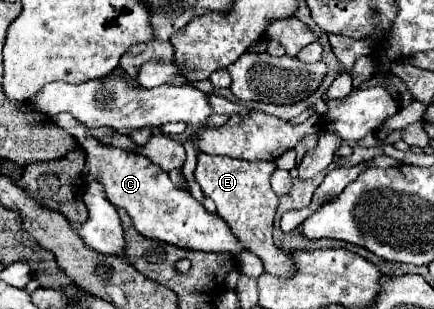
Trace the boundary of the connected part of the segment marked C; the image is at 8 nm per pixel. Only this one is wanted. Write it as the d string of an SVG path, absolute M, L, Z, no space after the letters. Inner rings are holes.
M56 114L50 120L80 142L80 146L86 150L86 180L100 182L106 198L116 208L124 208L128 212L134 228L142 236L200 252L230 252L234 256L242 252L238 238L226 228L226 222L220 216L206 212L206 208L198 204L190 192L176 188L168 174L160 166L152 164L146 156L100 144L90 130L70 114Z

